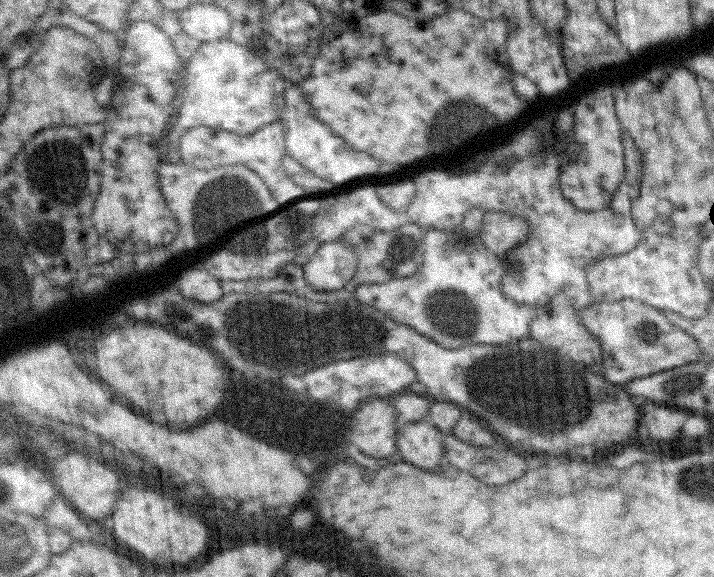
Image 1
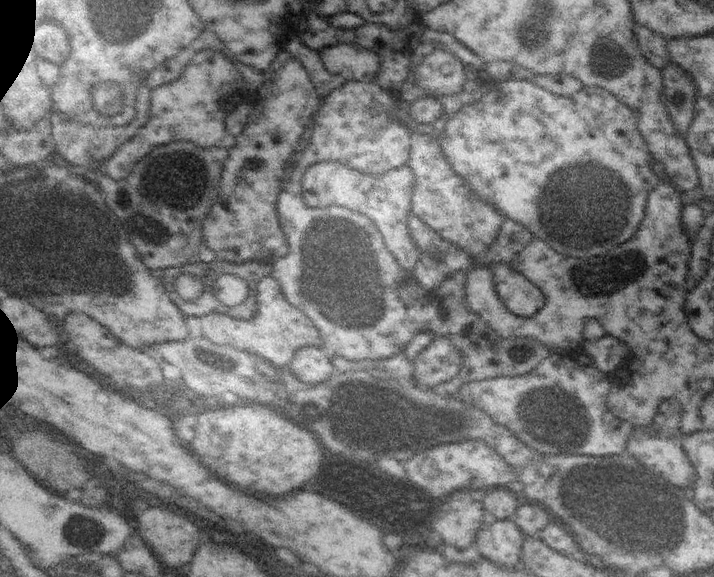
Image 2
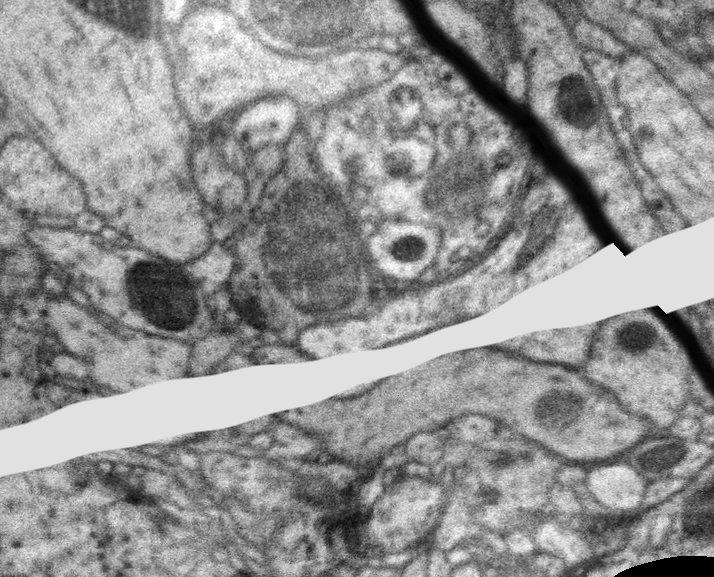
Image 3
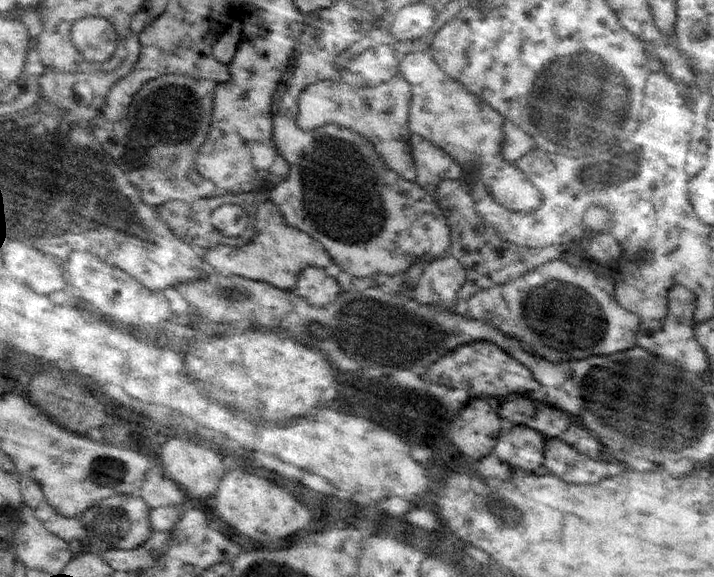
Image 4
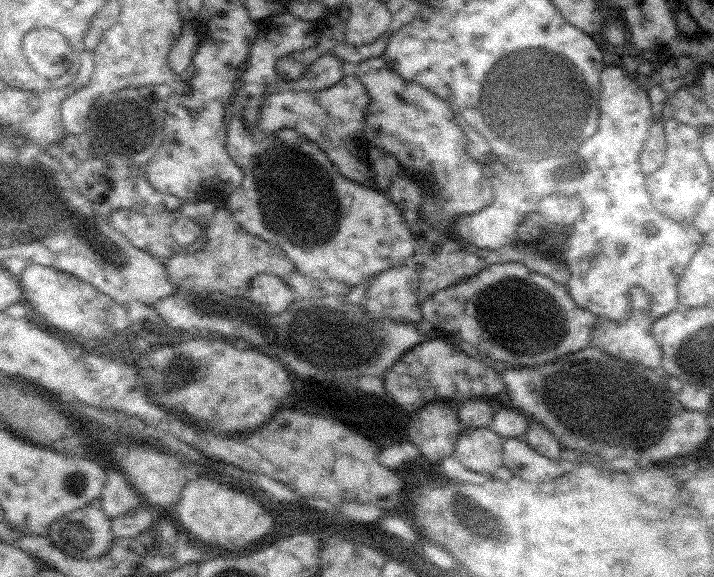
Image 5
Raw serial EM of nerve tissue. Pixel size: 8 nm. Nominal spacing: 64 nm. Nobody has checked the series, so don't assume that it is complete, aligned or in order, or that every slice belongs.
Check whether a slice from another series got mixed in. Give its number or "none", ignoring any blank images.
3

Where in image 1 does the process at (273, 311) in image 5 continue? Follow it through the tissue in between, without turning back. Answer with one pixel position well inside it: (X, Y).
(199, 286)

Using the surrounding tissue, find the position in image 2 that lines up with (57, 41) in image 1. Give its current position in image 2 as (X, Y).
(201, 67)

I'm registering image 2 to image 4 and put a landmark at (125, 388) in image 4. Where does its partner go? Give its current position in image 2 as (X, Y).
(108, 450)

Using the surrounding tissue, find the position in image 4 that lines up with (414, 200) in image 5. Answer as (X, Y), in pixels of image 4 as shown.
(458, 197)

